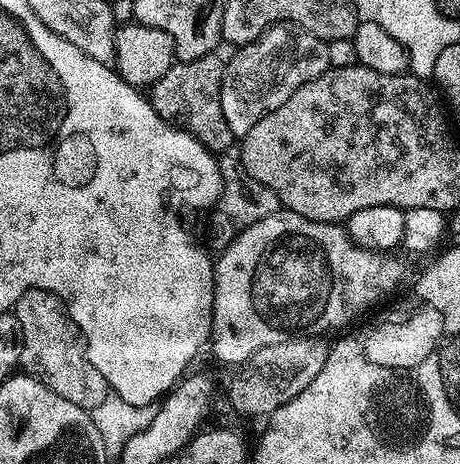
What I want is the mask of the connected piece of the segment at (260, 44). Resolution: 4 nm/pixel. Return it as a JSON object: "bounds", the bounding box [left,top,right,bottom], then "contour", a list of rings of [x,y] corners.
{"bounds":[220,24,331,139],"contour":[[[279,24],[269,26],[255,42],[233,51],[234,55],[230,62],[228,58],[222,72],[220,104],[224,108],[224,120],[228,120],[228,128],[232,128],[235,139],[243,138],[252,124],[280,108],[296,88],[331,69],[326,44],[304,28]]]}

